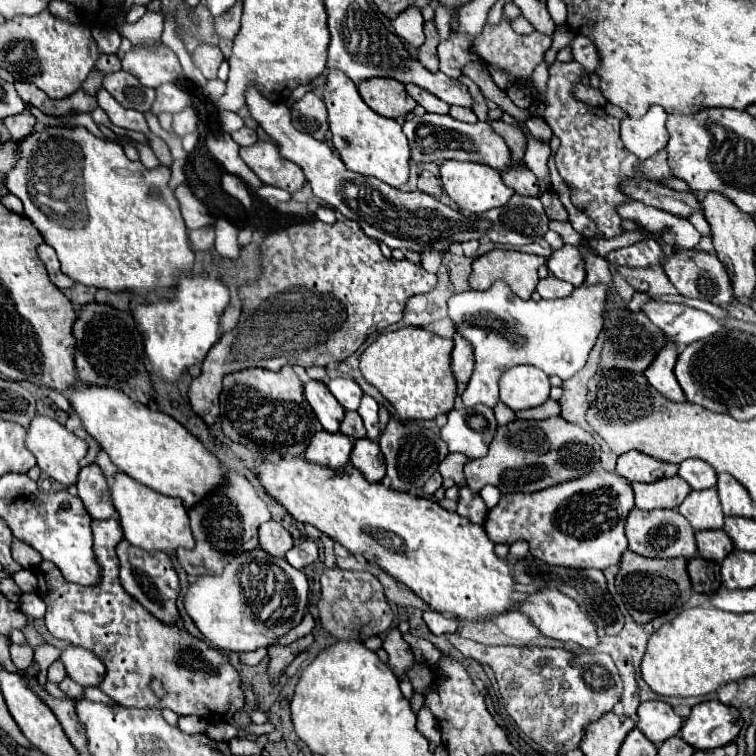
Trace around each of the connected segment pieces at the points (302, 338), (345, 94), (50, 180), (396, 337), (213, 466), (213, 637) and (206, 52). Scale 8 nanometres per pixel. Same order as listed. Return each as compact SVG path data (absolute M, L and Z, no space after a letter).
M338 218L334 224L320 220L306 220L288 226L282 232L270 234L262 244L264 272L258 282L240 288L244 302L240 322L234 330L224 332L220 340L206 354L202 374L192 382L188 398L192 410L206 422L218 416L218 396L222 392L222 378L232 372L248 368L266 368L278 372L282 366L328 366L342 362L354 354L372 332L380 332L402 320L404 304L414 294L428 294L436 286L436 274L428 274L424 268L414 266L408 260L396 262L384 258L378 242L366 238L362 228L348 218Z
M336 68L328 70L328 80L322 98L328 108L332 142L342 162L352 172L358 172L362 176L374 176L392 188L402 188L408 182L408 170L410 170L410 146L402 132L402 126L396 120L384 118L374 110L370 110L360 98L354 82L346 78L342 70Z
M46 126L42 130L34 130L18 144L16 162L6 174L8 192L22 200L24 214L40 230L46 244L56 250L66 276L86 286L114 292L130 290L140 294L150 290L158 290L162 294L162 290L170 290L176 282L172 274L178 270L188 272L194 262L186 226L168 182L170 168L158 166L148 170L142 162L128 160L120 144L98 138L84 126Z
M400 328L394 332L382 334L372 342L360 356L360 372L368 384L378 388L378 392L394 406L400 420L434 420L438 414L448 414L454 408L456 382L450 376L450 350L452 340L440 338L424 328Z
M80 380L70 388L68 402L72 414L82 420L86 432L100 444L120 472L126 472L130 478L164 496L180 498L186 508L200 502L210 490L224 482L224 470L218 458L172 416L154 412L116 388Z
M260 548L242 552L226 564L220 576L202 574L192 582L184 594L184 608L198 630L212 642L212 646L230 652L250 652L260 646L272 646L280 636L300 624L308 604L308 580L302 570L296 570L286 558L272 556Z
M200 44L194 52L192 52L192 62L196 64L196 68L204 74L206 80L216 78L218 66L222 64L224 56L220 52L218 46L210 46L210 44Z

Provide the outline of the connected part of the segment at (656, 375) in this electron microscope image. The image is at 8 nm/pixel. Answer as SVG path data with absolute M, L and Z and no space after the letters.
M664 350L662 354L658 354L658 358L654 360L654 366L650 366L650 370L646 370L646 378L648 382L668 400L672 402L686 402L684 392L674 376L674 364L676 364L678 352L674 350Z

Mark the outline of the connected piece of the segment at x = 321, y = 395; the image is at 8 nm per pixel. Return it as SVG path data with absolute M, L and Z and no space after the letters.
M310 380L306 386L304 386L304 392L306 392L306 400L310 402L316 418L320 420L322 428L330 434L338 432L340 428L340 422L346 414L346 410L342 410L342 406L338 404L338 400L330 394L330 390L322 384L322 382L314 382Z

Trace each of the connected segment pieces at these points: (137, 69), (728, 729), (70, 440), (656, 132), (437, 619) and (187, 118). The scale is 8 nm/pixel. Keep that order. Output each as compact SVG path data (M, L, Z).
M162 46L158 54L146 54L146 50L130 50L122 58L122 68L150 88L158 88L162 82L172 82L182 76L182 66L176 54L166 46Z
M718 700L702 702L682 726L682 738L696 750L714 750L732 744L742 728L742 716L736 708Z
M34 416L28 430L26 430L26 448L36 456L38 468L48 474L50 478L54 478L56 482L60 482L62 486L70 486L78 480L78 472L80 472L80 460L86 456L86 442L80 440L78 436L74 436L72 432L68 432L60 422L52 420L50 416Z
M656 104L650 106L648 114L638 120L634 118L622 120L620 136L624 146L642 160L650 158L668 144L666 120L668 120L668 112Z
M432 610L424 612L424 622L428 624L428 628L434 634L446 634L446 632L456 632L458 630L458 620L446 618L446 616L442 616L438 612L432 612Z
M186 106L182 112L176 112L174 114L174 124L172 124L172 130L182 136L182 134L188 134L188 132L194 132L196 128L196 116L194 116L194 110L190 106Z

